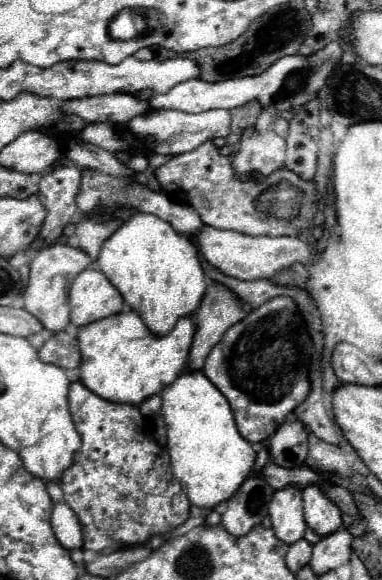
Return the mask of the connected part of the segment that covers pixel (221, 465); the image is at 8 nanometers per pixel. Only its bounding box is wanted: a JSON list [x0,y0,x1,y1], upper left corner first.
[161,372,255,510]

